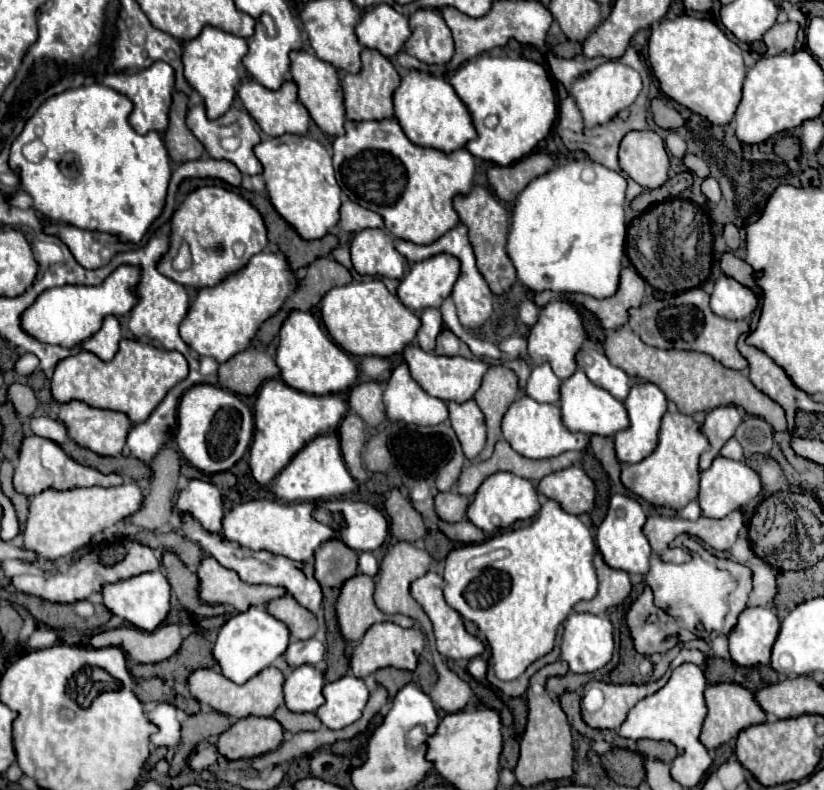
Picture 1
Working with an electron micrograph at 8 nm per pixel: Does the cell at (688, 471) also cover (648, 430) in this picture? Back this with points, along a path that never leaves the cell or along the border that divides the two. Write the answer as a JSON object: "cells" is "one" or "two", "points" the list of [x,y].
{"cells":"two","points":[[623,464],[630,465],[642,462],[644,458],[647,458],[654,452],[658,447],[662,418],[671,407]]}

